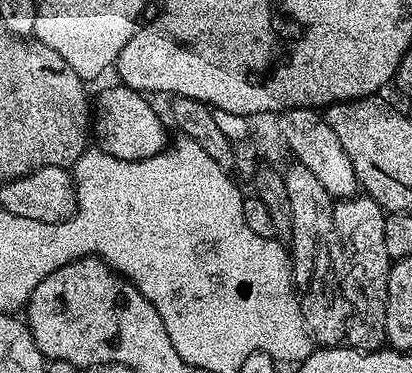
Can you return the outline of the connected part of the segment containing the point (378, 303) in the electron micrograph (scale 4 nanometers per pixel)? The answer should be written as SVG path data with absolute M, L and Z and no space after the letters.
M357 193L350 199L339 200L333 206L334 229L338 229L338 237L344 250L344 292L352 306L352 320L348 322L347 346L359 351L379 351L387 344L386 333L386 301L388 300L388 270L393 260L386 253L386 221L385 210L377 205L371 197Z

